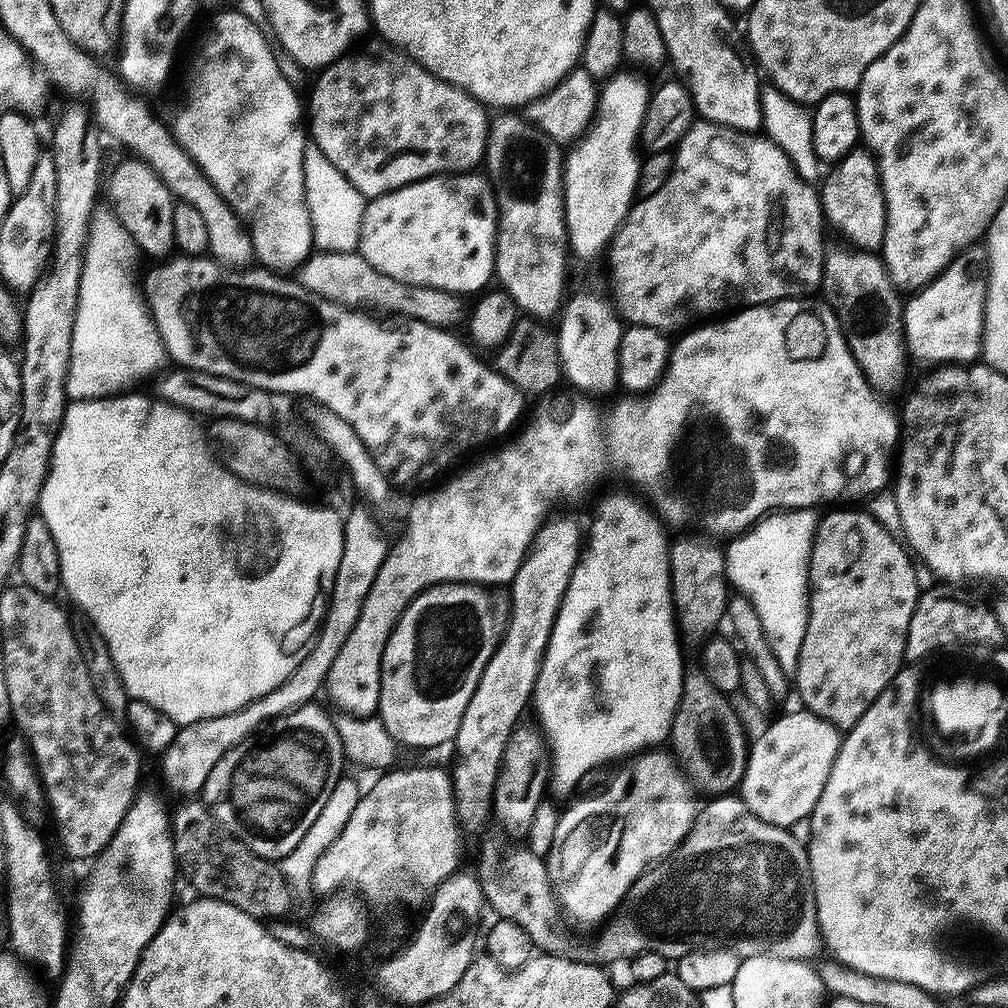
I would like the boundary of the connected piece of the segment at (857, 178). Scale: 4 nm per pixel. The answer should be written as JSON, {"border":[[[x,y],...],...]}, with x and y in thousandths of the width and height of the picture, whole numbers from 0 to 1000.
{"border":[[[846,149],[828,164],[825,172],[818,174],[815,179],[817,188],[813,188],[813,204],[817,207],[817,217],[825,222],[842,238],[842,243],[853,248],[869,248],[877,240],[877,193],[873,188],[873,174],[869,170],[869,162],[864,152],[859,149]]]}

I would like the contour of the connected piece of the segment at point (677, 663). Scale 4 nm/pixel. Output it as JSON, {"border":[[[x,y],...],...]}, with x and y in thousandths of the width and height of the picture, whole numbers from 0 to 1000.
{"border":[[[609,492],[603,497],[591,512],[587,520],[587,533],[582,533],[581,543],[574,549],[571,563],[565,569],[564,579],[557,593],[548,627],[545,629],[544,642],[536,658],[530,684],[530,698],[532,710],[536,713],[535,725],[542,735],[546,747],[546,782],[556,790],[563,790],[567,781],[578,772],[582,766],[603,758],[606,754],[615,754],[618,750],[630,751],[640,744],[652,741],[654,734],[662,735],[667,724],[667,714],[671,710],[671,701],[675,695],[675,686],[679,680],[681,660],[675,656],[675,639],[673,624],[667,602],[667,565],[665,563],[665,540],[659,537],[656,519],[634,498],[621,496],[617,492]]]}

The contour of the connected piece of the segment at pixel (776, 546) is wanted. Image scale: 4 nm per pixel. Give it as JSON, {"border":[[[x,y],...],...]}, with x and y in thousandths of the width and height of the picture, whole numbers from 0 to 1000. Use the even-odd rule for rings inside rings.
{"border":[[[801,504],[771,506],[756,514],[756,522],[744,534],[735,530],[720,544],[722,578],[746,599],[768,645],[768,653],[772,653],[772,661],[783,673],[790,670],[794,648],[790,644],[790,623],[802,620],[802,556],[812,523],[812,512],[808,509]]]}

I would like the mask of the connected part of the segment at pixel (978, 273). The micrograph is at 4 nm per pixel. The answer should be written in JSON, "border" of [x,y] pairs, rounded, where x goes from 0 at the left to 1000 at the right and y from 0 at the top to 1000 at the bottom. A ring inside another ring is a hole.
{"border":[[[949,253],[929,277],[900,295],[899,341],[904,352],[929,357],[925,359],[967,358],[974,347],[977,293],[973,255]]]}

